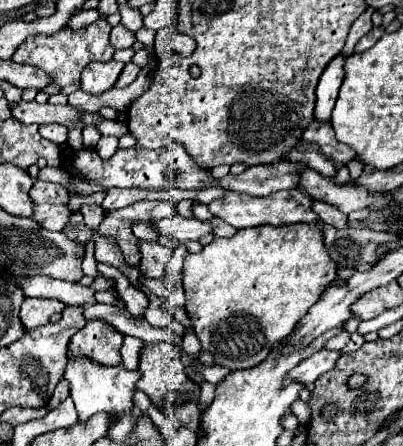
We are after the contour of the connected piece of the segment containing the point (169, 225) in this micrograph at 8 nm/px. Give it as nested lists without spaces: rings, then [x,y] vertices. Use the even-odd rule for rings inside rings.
[[[174,214],[170,218],[160,220],[158,226],[160,226],[162,234],[176,238],[178,242],[198,240],[204,234],[212,234],[212,230],[214,230],[212,222],[202,222],[202,220],[196,220],[196,218],[184,218],[180,214]]]

